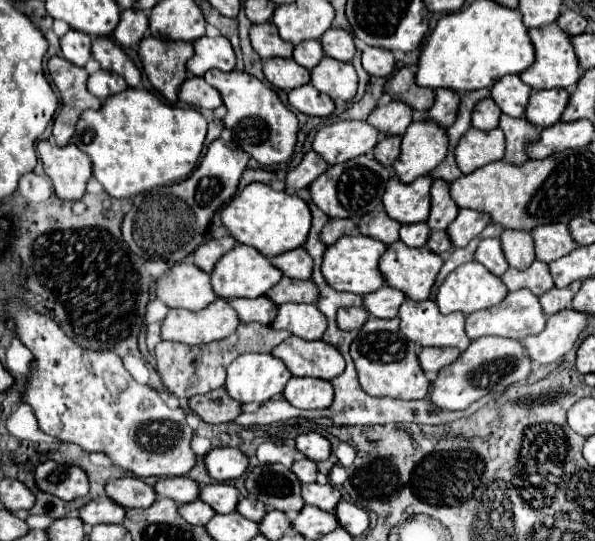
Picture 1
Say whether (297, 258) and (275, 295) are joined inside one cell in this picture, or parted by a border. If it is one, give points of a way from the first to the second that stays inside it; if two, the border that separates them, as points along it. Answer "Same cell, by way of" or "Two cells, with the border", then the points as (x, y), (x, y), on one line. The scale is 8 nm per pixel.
Two cells, with the border (285, 276), (297, 280), (306, 280), (312, 278)

